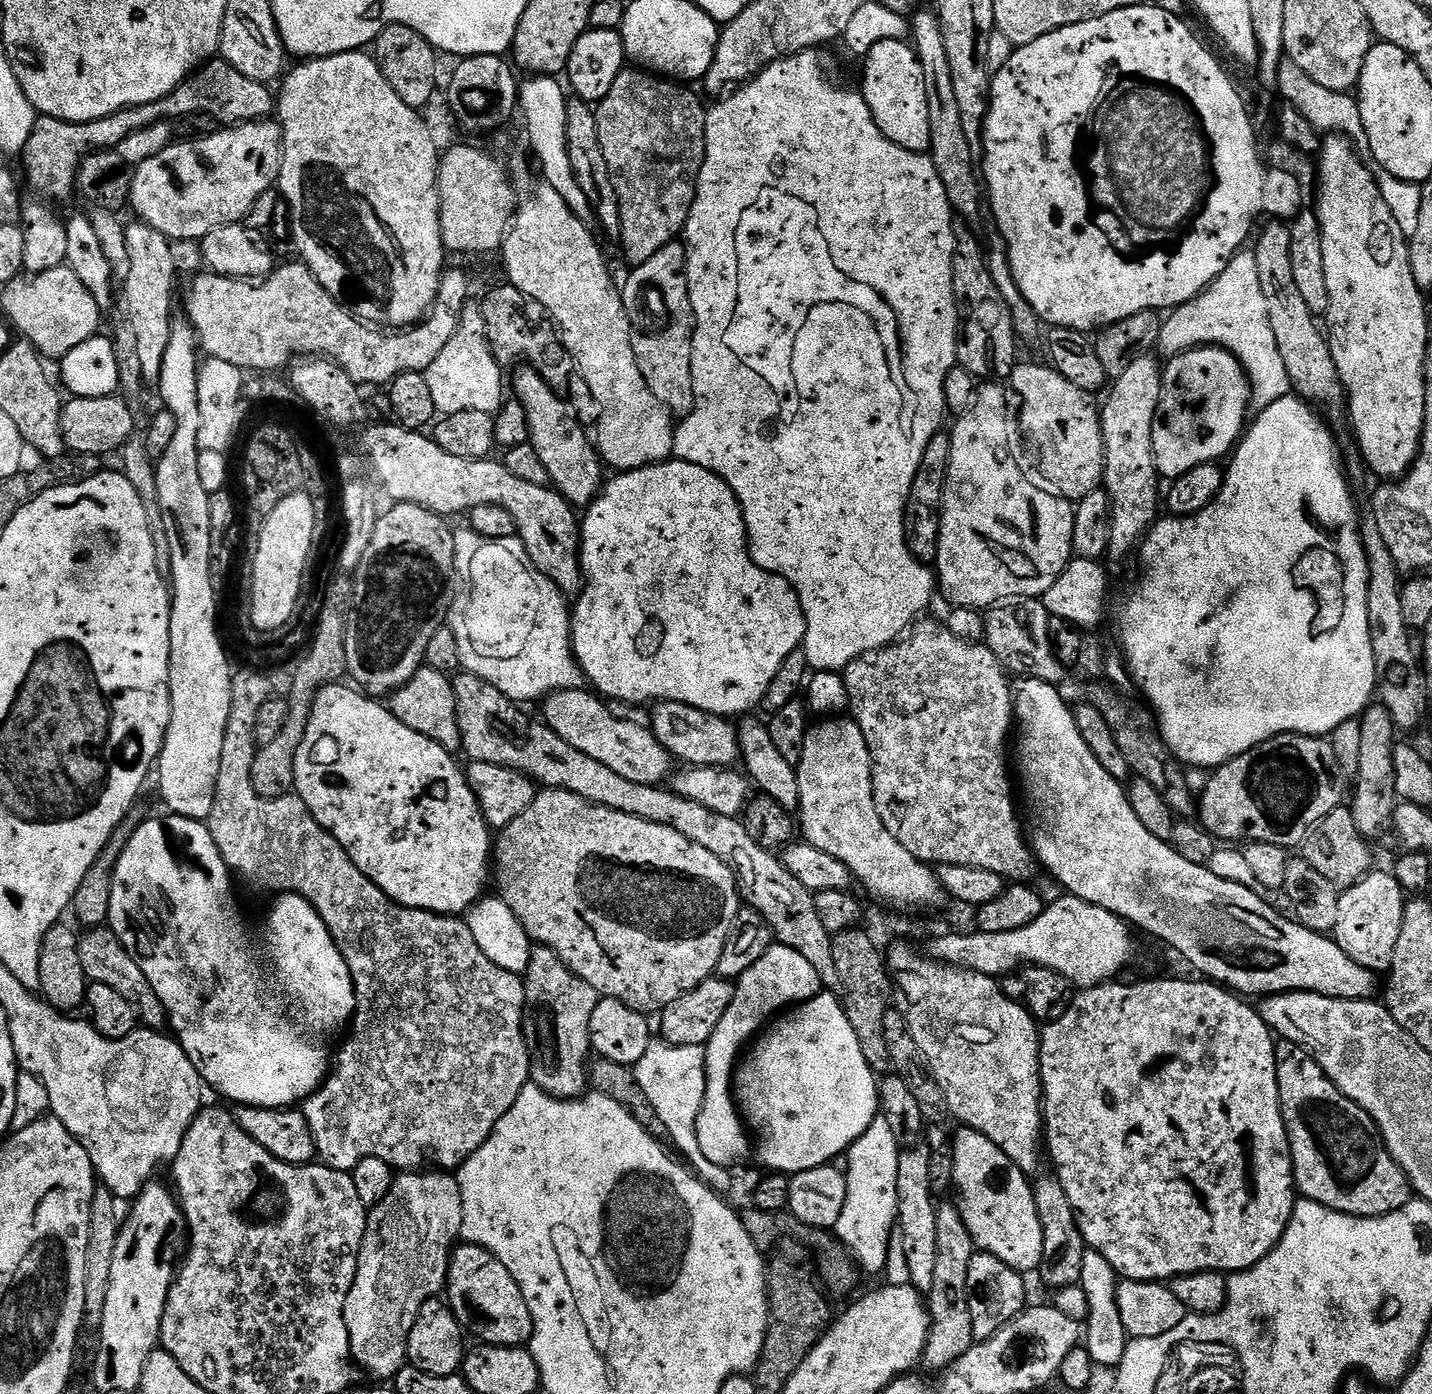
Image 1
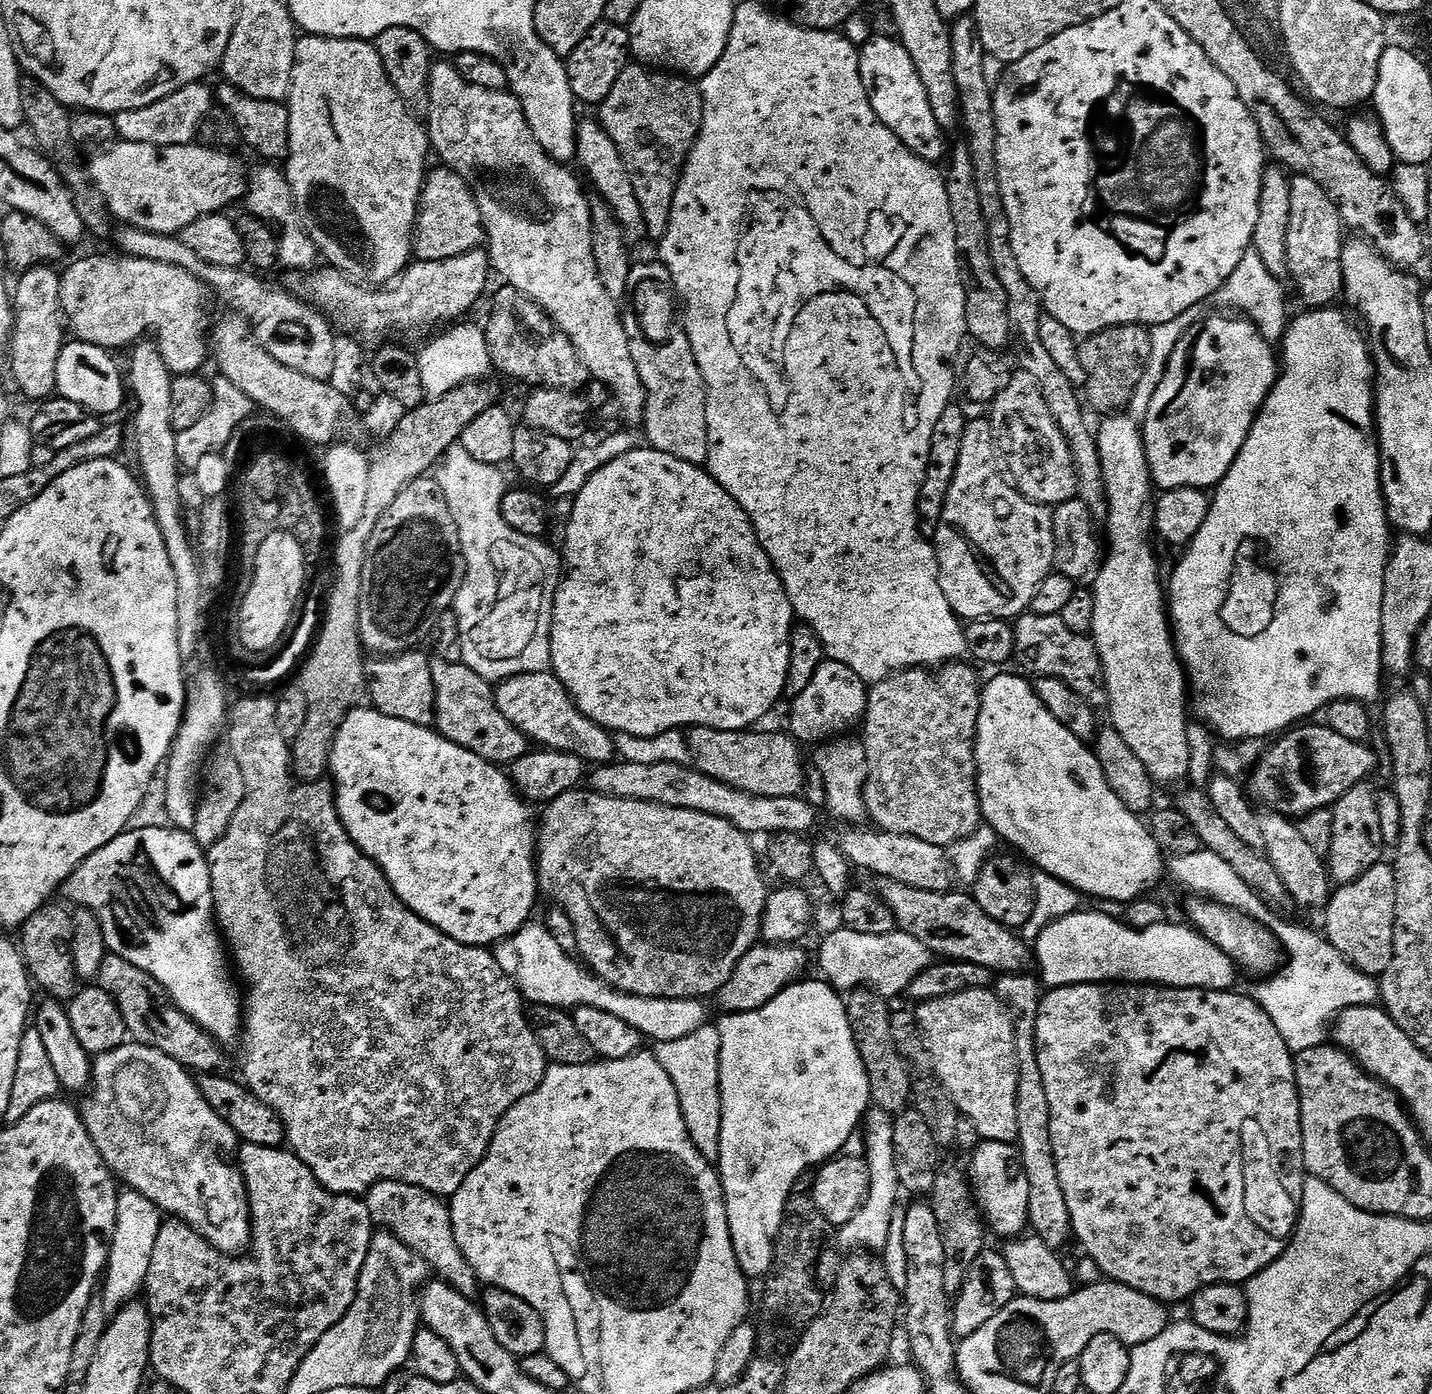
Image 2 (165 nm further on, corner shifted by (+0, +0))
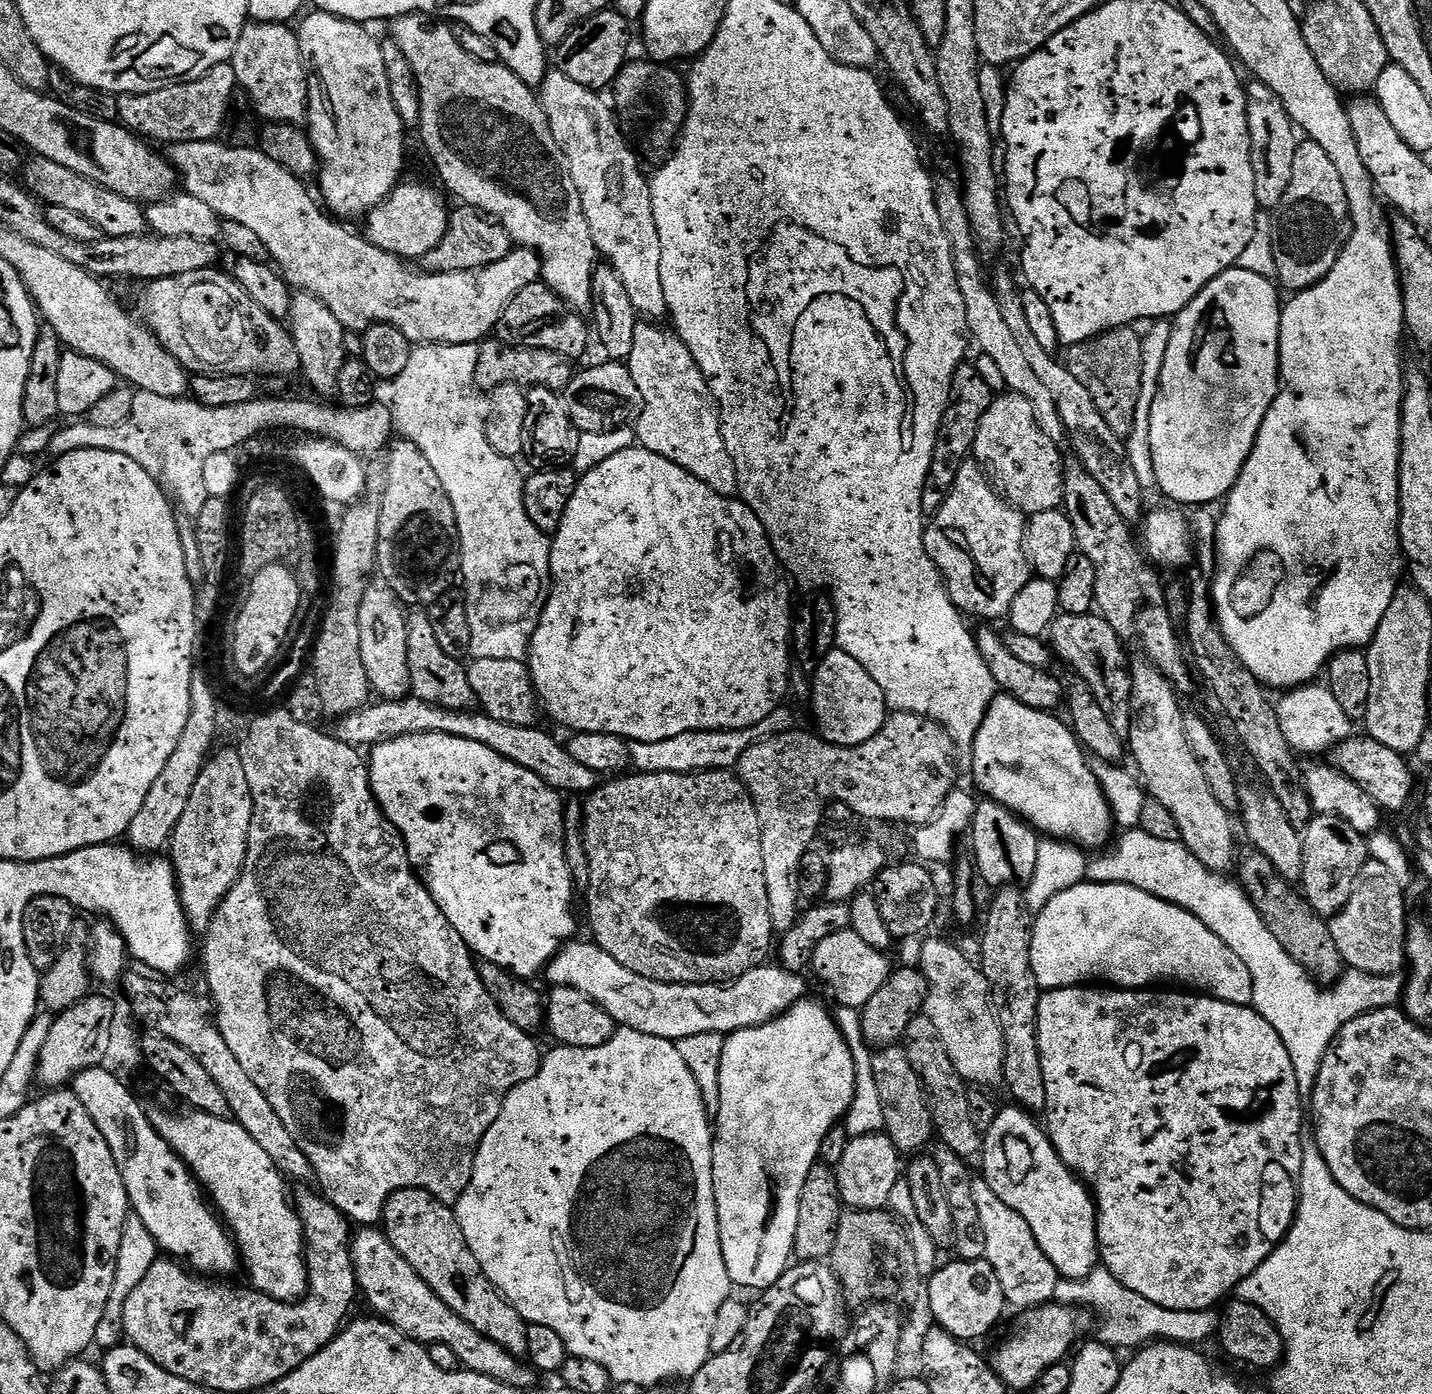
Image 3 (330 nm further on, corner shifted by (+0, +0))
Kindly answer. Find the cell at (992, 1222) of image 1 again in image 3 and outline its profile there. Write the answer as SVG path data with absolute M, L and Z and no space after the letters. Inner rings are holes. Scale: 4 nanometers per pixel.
M1019 1106L1001 1107L990 1130L983 1133L982 1179L1034 1230L1038 1246L1065 1280L1086 1278L1098 1264L1096 1201L1088 1187L1056 1152L1035 1115Z

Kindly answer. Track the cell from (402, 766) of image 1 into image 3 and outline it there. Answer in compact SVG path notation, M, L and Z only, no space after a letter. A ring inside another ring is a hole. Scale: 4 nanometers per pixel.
M414 734L403 736L393 740L383 740L371 749L372 760L367 761L370 782L372 783L372 795L380 808L386 814L386 818L401 834L408 847L408 857L413 868L416 869L423 885L428 893L438 902L442 914L450 922L454 930L466 943L469 949L479 959L488 961L505 968L507 972L513 972L516 976L536 978L545 971L556 953L573 939L576 932L576 916L572 913L572 895L578 892L572 882L572 871L566 866L566 850L564 849L564 806L565 801L561 793L551 788L538 774L530 774L522 766L510 762L510 758L502 758L502 754L494 754L482 742L470 742L466 738L454 738L450 734Z

